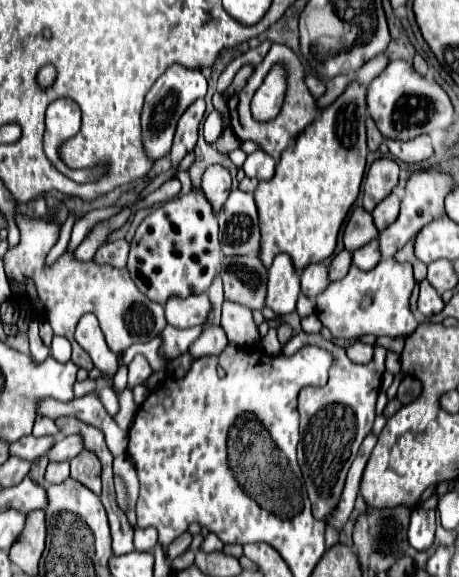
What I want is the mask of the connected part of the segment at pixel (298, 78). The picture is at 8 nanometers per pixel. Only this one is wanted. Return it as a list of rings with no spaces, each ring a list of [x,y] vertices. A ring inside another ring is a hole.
[[[272,45],[272,49],[268,51],[268,55],[264,57],[264,61],[258,65],[258,70],[255,70],[248,80],[248,83],[244,85],[244,89],[234,97],[234,99],[236,99],[236,107],[234,107],[236,111],[234,111],[234,113],[238,113],[240,125],[236,125],[236,119],[234,119],[234,123],[230,123],[230,125],[232,125],[232,129],[236,131],[236,135],[238,135],[240,141],[252,139],[252,141],[256,141],[256,143],[262,147],[262,151],[266,151],[266,153],[272,155],[274,159],[280,159],[280,153],[286,149],[286,145],[288,145],[308,123],[312,123],[312,121],[316,119],[316,115],[320,113],[320,111],[316,109],[314,97],[310,95],[308,87],[304,85],[304,71],[306,71],[304,65],[302,65],[300,59],[292,53],[292,49],[288,49],[286,45]],[[276,63],[286,69],[286,97],[284,97],[284,103],[282,103],[282,109],[280,109],[278,117],[274,117],[272,121],[266,121],[266,123],[260,125],[260,123],[252,117],[252,113],[250,113],[250,101],[252,101],[252,95],[256,93],[256,89],[262,85],[262,81],[264,81],[264,77],[268,75],[268,71],[270,71]]]

